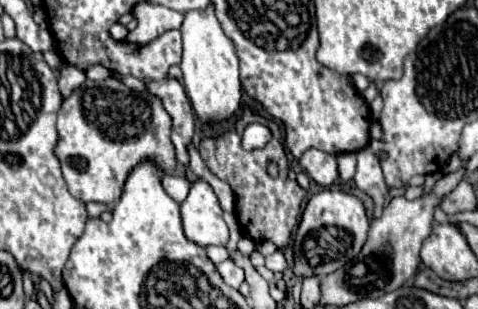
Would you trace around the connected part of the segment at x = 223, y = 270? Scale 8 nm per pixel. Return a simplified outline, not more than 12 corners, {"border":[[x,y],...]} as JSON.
{"border":[[231,259],[219,263],[227,285],[239,289],[243,283],[243,269],[237,267]]}

